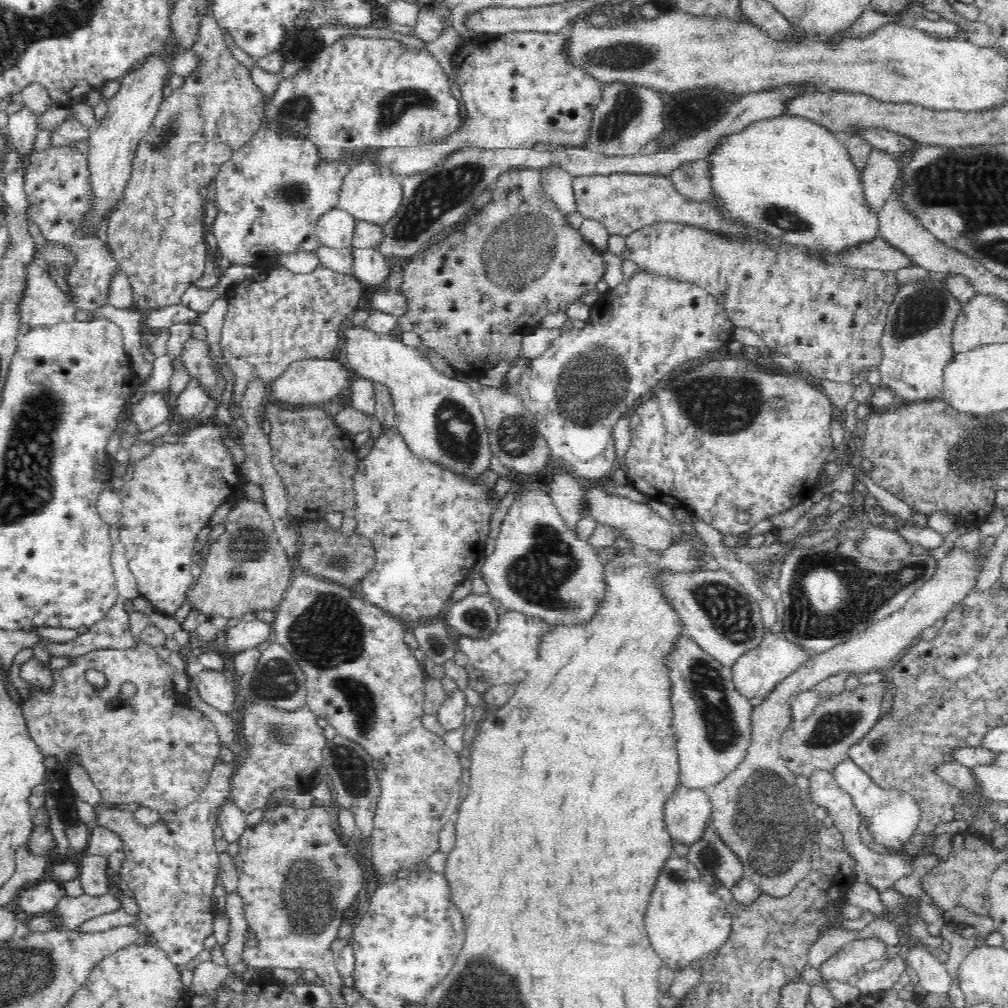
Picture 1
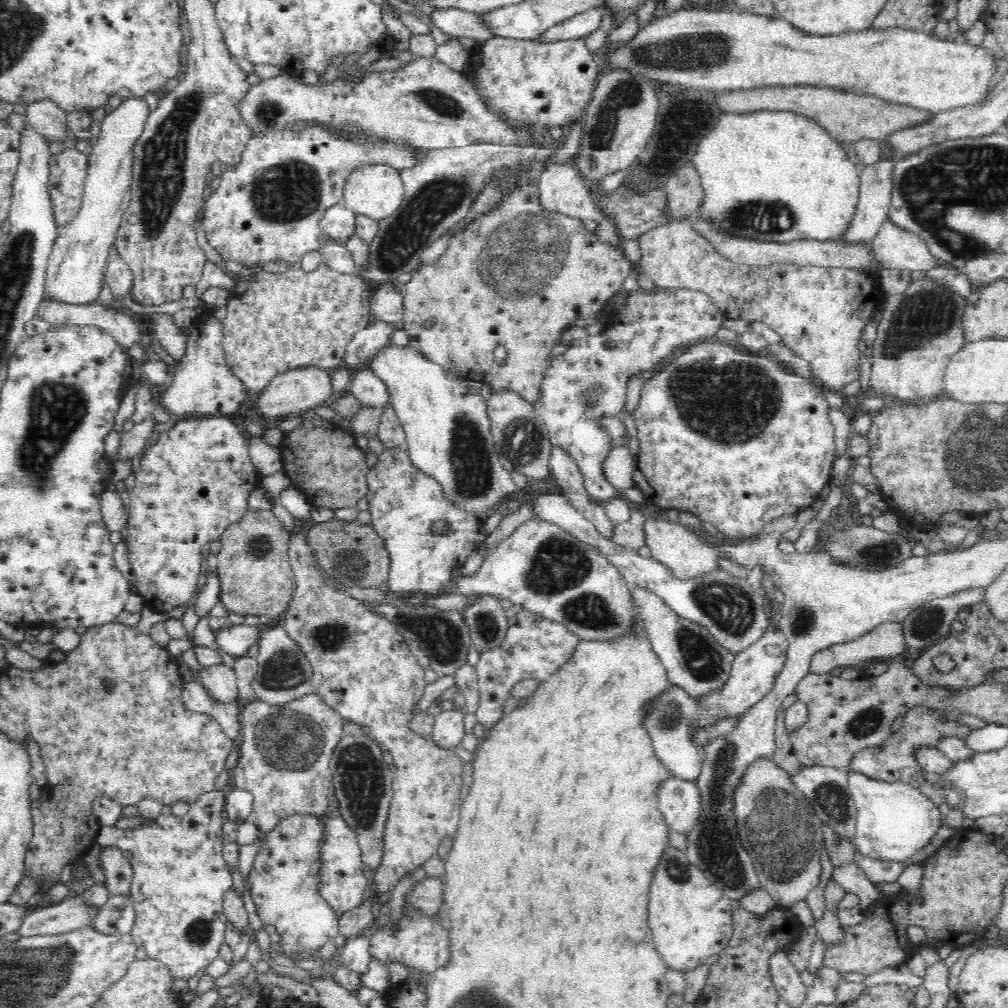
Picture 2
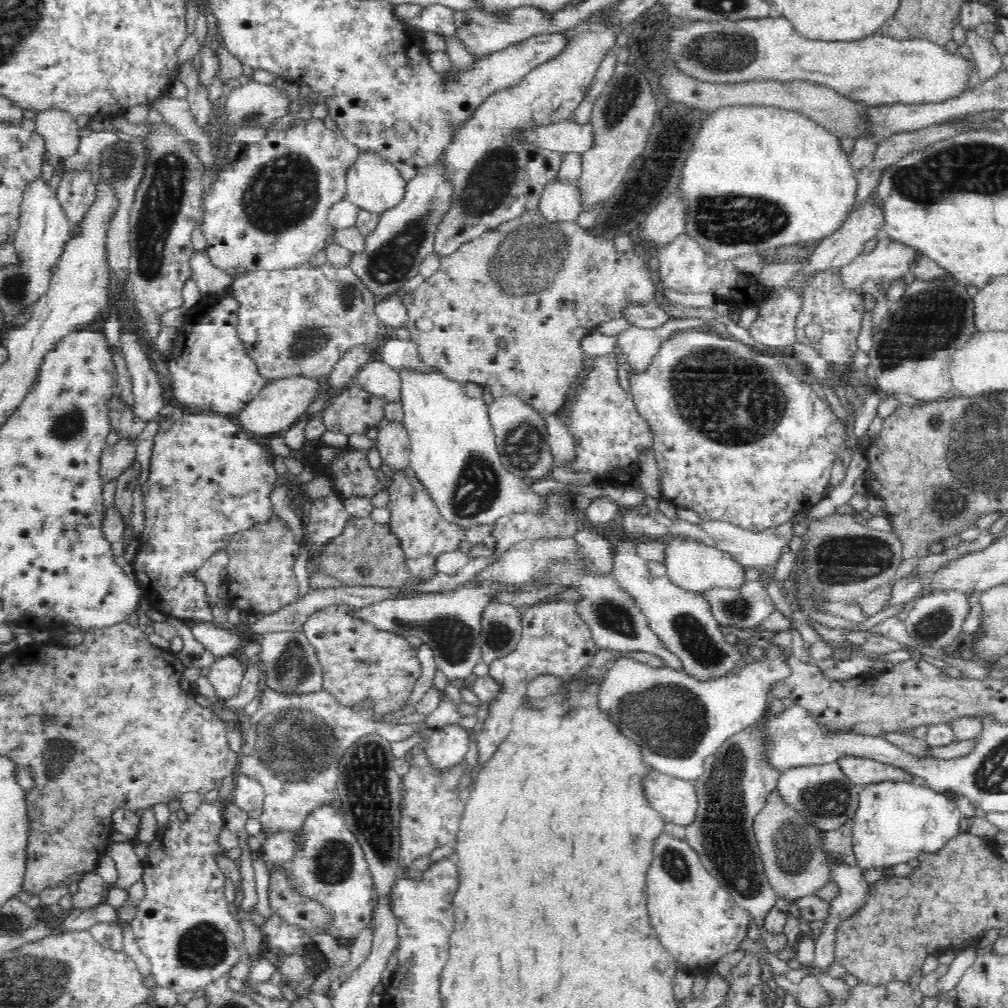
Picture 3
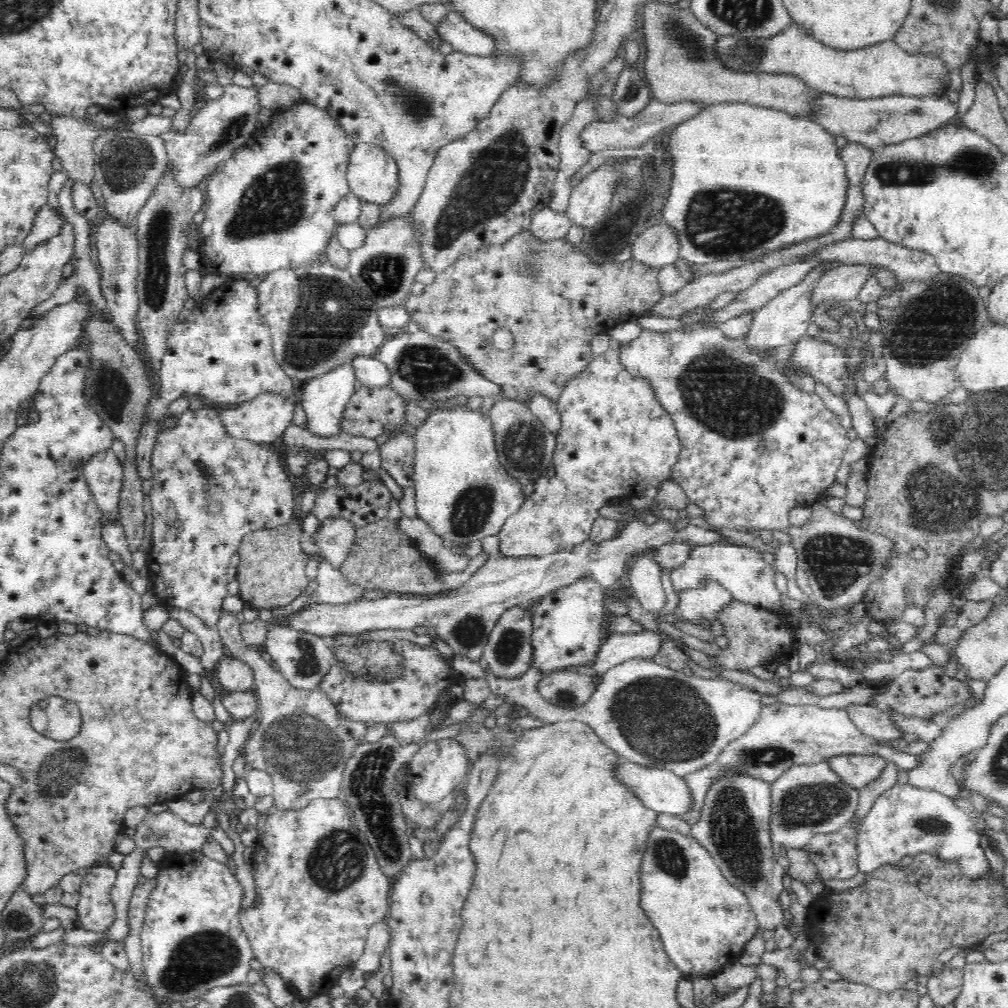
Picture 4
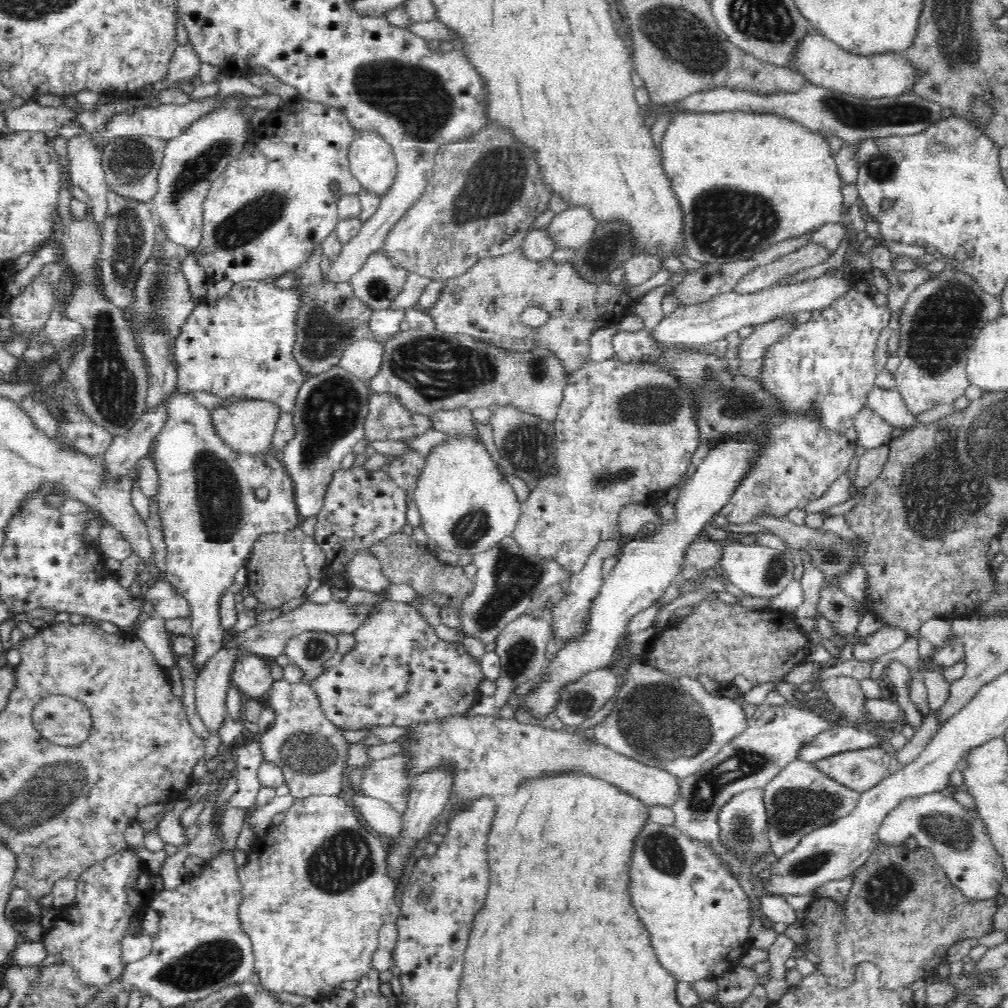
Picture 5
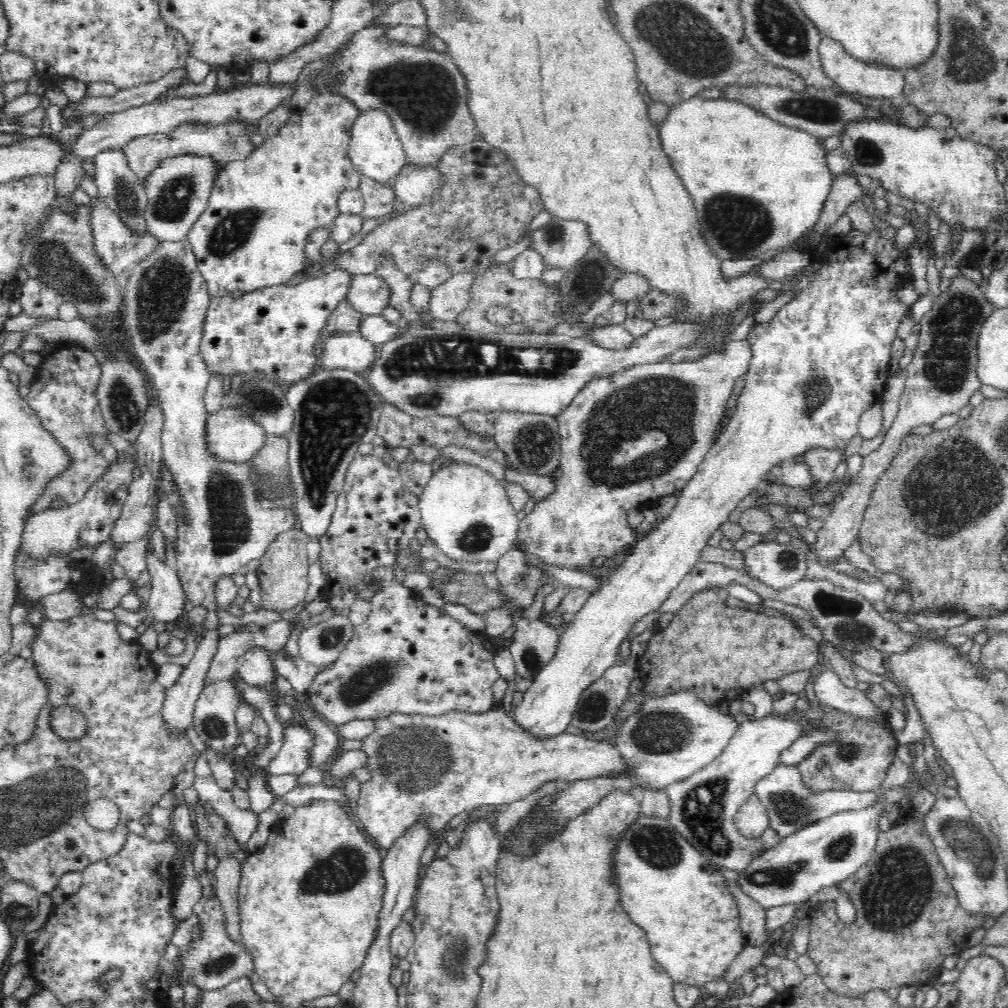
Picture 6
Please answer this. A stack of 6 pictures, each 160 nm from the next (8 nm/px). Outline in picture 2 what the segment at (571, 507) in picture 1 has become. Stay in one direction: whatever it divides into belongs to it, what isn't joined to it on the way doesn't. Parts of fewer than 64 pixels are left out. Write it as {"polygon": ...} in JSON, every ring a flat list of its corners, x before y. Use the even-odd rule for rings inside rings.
{"polygon":[[552,448,549,470,552,470,556,484,562,490,561,495,568,504,609,539,613,524,605,514,605,504,597,502,590,496,576,463,563,450]]}

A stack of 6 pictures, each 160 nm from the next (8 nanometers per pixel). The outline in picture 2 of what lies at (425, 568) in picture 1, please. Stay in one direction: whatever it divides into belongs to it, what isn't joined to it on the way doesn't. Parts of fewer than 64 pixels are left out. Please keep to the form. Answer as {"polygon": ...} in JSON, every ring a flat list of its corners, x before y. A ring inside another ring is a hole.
{"polygon":[[384,446,377,457,376,464,366,472,364,483,370,525,384,540,384,548,390,556,389,574,382,588,403,600,412,594,423,594,426,599,448,595,452,574,458,572,458,568,463,568,468,556,478,550,480,542,486,540,486,523,476,513,454,503,438,479,413,466,406,446]]}

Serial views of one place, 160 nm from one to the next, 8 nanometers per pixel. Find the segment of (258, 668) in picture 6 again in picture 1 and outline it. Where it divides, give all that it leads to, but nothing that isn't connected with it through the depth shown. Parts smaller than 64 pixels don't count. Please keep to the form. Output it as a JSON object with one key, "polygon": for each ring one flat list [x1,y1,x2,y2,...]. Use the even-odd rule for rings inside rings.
{"polygon":[[205,669,195,678,190,678,190,682,204,704,216,708,225,715,230,714,234,709,236,689,228,682,223,671]]}

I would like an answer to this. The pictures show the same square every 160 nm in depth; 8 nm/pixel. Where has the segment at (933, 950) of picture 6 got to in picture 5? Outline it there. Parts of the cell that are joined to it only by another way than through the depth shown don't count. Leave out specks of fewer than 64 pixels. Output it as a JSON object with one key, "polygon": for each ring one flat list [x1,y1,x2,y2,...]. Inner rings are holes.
{"polygon":[[879,844,868,857,866,864,857,868,850,878,853,883,843,903,834,901,832,897,821,896,812,900,799,918,806,930,804,938,809,944,809,950,820,958,817,971,822,972,828,983,836,987,852,984,855,981,856,968,862,962,872,962,879,970,881,986,886,990,901,991,904,986,918,979,929,980,935,974,936,968,944,962,947,951,958,940,976,939,994,932,993,917,998,912,996,897,971,899,964,895,950,881,936,857,927,849,918,847,911,851,907,845]]}

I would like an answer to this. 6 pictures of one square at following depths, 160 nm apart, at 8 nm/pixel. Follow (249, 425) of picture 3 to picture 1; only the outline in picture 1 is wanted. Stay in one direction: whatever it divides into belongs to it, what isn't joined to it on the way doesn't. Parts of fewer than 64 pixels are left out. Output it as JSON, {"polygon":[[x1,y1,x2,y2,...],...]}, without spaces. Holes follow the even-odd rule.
{"polygon":[[338,355,332,359,300,359,291,362,278,378,270,382,269,398,292,407,325,406,334,396,348,391,353,377,353,372]]}

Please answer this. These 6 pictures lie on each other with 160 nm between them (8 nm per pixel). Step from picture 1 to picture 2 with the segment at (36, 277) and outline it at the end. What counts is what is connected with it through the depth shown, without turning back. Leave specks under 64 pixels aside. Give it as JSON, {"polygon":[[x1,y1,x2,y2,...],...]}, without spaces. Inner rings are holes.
{"polygon":[[44,297,36,307,36,316,50,324,92,325,107,331,123,347,129,349,136,342,145,342,148,331,133,322,130,316,116,312,95,302,68,303,54,297]]}

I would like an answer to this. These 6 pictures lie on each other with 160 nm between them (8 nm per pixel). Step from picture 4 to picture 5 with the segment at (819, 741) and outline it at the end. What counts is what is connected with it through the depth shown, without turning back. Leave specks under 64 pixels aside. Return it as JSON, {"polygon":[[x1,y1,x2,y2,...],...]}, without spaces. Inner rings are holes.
{"polygon":[[796,703,759,706,743,734,720,750,717,755,710,757,708,762,703,762,695,773,680,779,679,802,676,802,672,808,676,816,675,827,682,831,682,834,710,846,713,852,726,863,729,873,738,881,754,906,760,904,756,898,759,893,754,889,749,878,754,866,749,862,737,862,725,848,721,848,721,844,717,842,718,812,734,793,754,787,764,789,772,778,780,774,784,766,800,759,800,751,809,743,818,739,820,734,828,733,843,723,846,722,841,718,829,717,810,706]]}

